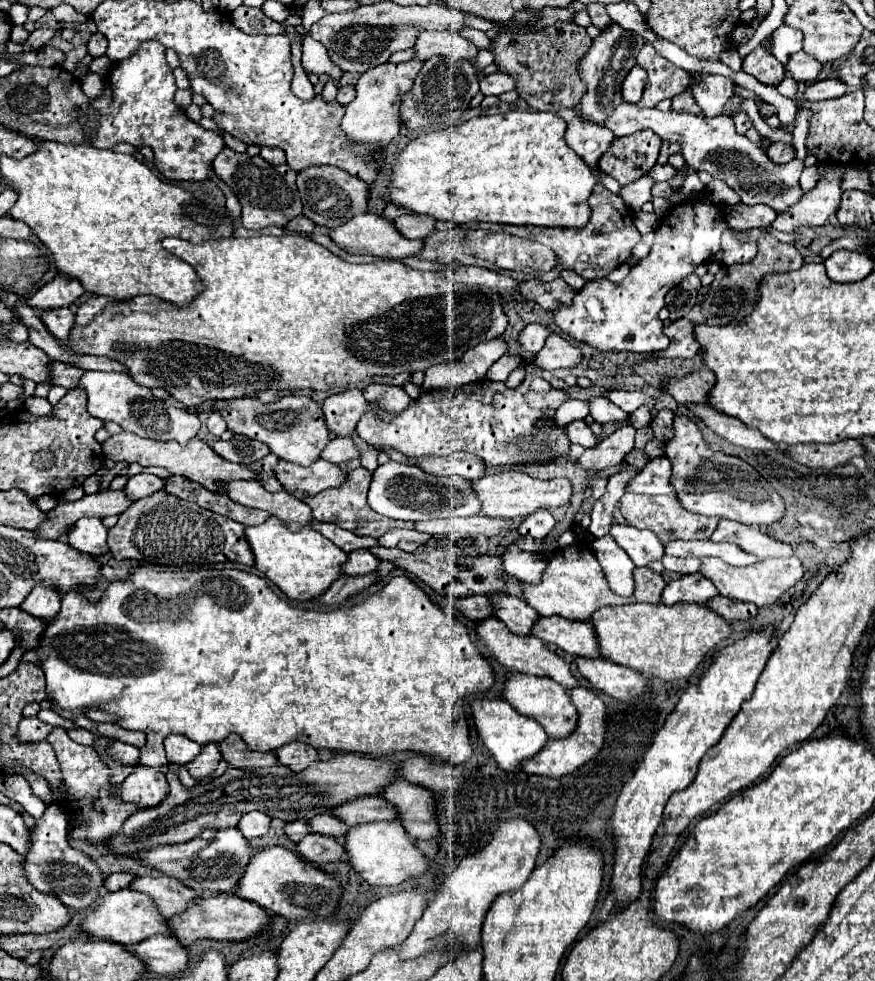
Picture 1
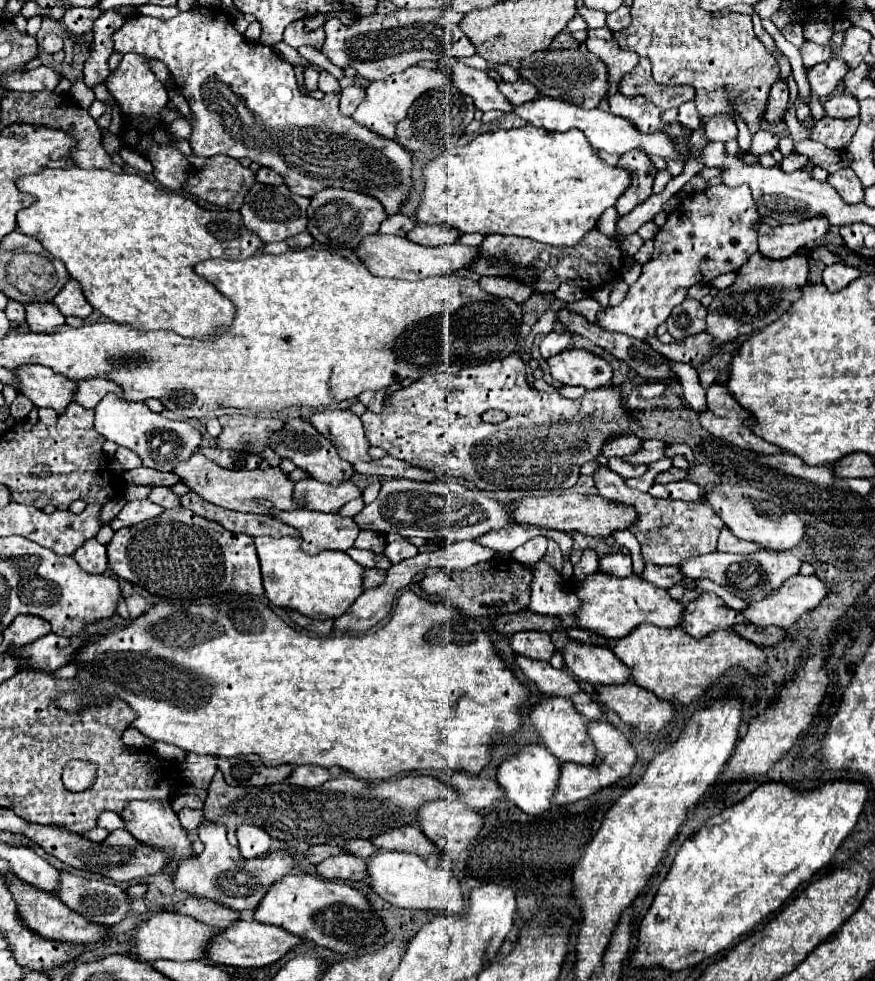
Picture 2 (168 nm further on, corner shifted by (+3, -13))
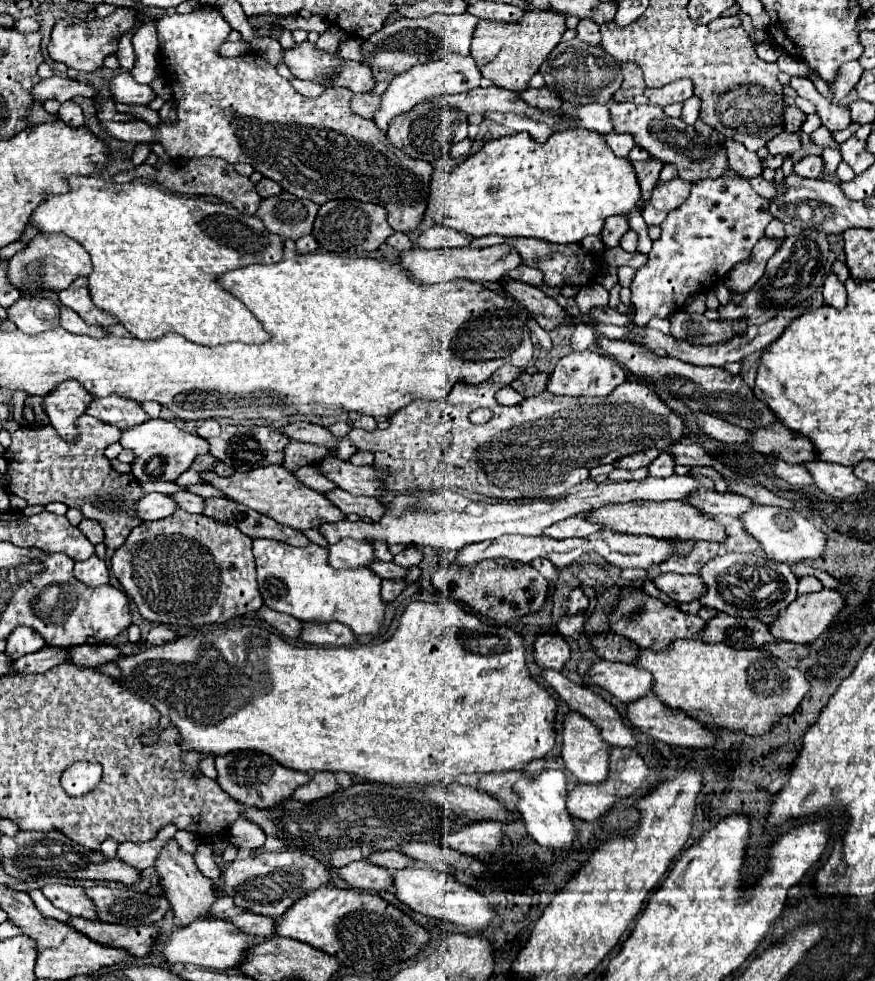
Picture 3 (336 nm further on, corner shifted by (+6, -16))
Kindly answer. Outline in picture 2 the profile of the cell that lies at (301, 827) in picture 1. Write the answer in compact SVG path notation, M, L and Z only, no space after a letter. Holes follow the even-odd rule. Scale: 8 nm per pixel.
M313 845L305 851L305 859L313 865L317 865L319 861L323 861L325 857L331 857L331 855L339 855L343 849L341 847L329 847L329 845Z

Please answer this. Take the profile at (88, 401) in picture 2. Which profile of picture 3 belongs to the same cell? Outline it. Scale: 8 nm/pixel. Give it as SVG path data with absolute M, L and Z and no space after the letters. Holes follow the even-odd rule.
M106 396L106 398L96 398L94 404L90 404L90 408L86 408L86 414L118 426L120 430L128 430L132 426L138 426L146 420L150 420L150 416L146 416L146 412L142 410L142 406L134 400L122 400L118 396Z

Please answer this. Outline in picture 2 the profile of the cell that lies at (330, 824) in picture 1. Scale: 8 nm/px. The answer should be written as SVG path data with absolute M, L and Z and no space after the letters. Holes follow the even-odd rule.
M351 839L351 841L345 843L343 849L345 849L347 853L351 853L351 855L361 857L361 859L365 859L365 857L373 855L373 851L377 851L377 847L369 845L369 841L365 841L365 839Z

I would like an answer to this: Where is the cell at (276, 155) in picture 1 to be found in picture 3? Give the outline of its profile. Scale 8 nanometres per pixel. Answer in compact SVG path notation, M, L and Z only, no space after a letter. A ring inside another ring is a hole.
M262 178L258 184L256 184L256 190L262 198L270 198L270 196L278 196L278 192L282 192L280 184L276 184L274 180L268 180L268 178Z

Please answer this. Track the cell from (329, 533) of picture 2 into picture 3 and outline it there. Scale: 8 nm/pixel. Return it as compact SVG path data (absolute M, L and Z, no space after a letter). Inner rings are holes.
M346 538L330 546L330 564L334 568L366 568L374 560L374 546L366 540Z

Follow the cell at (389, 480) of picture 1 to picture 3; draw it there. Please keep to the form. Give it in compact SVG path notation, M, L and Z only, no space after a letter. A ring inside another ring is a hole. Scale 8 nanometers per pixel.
M648 476L640 482L608 482L598 484L594 490L570 490L564 498L552 502L532 502L532 504L484 504L472 502L462 494L444 488L434 494L422 496L394 496L392 504L386 506L386 514L380 522L334 522L322 524L320 534L328 540L328 544L336 544L344 538L354 540L384 540L388 544L416 544L416 546L436 546L442 550L460 550L466 544L494 540L502 534L524 534L524 536L540 536L548 526L554 522L566 520L574 514L584 514L594 508L602 508L606 504L624 504L634 500L682 500L686 502L688 496L698 492L702 484L694 480L694 476L668 476L668 478L654 478Z

